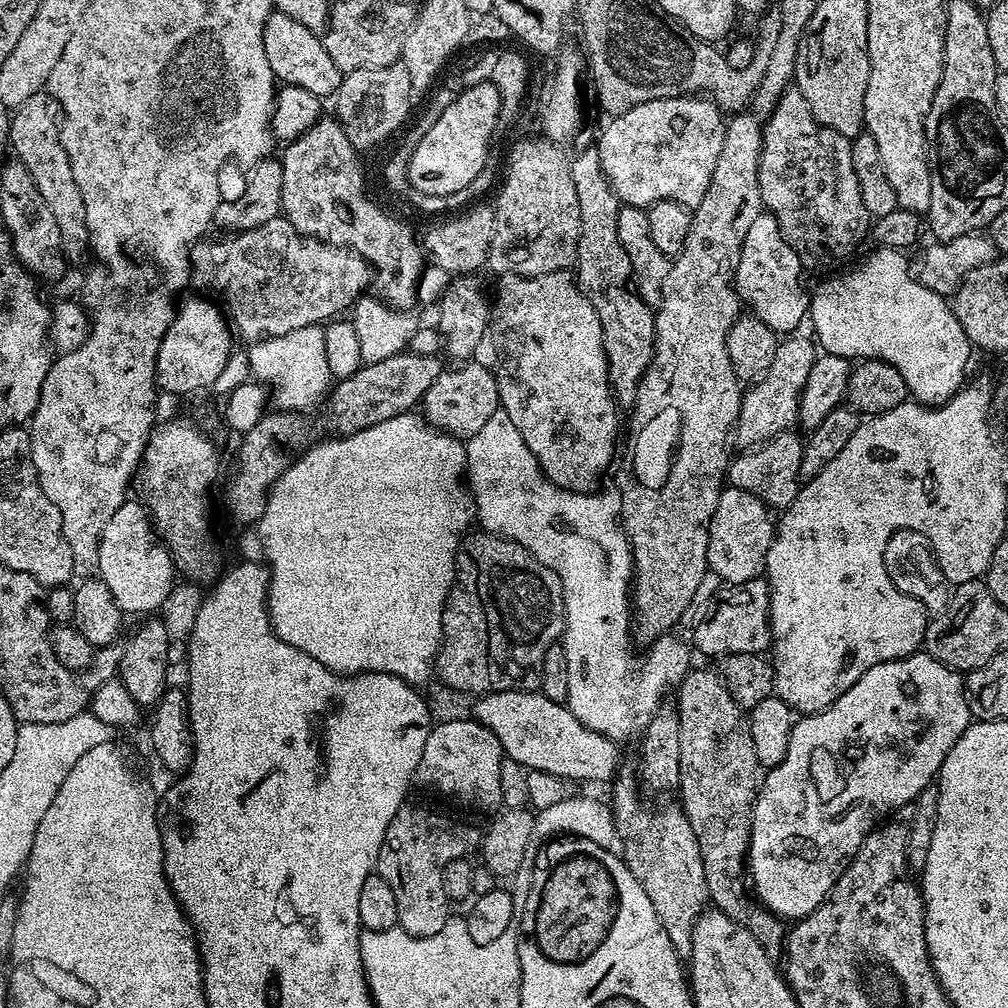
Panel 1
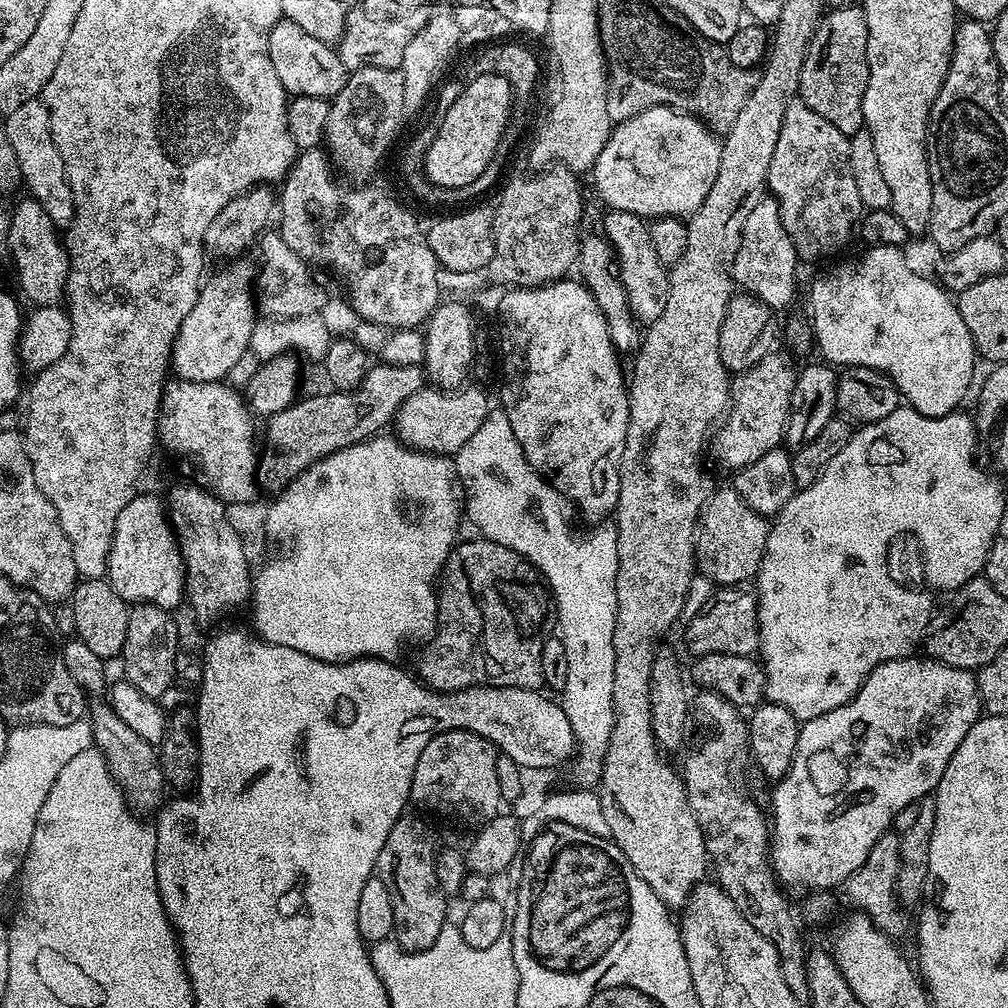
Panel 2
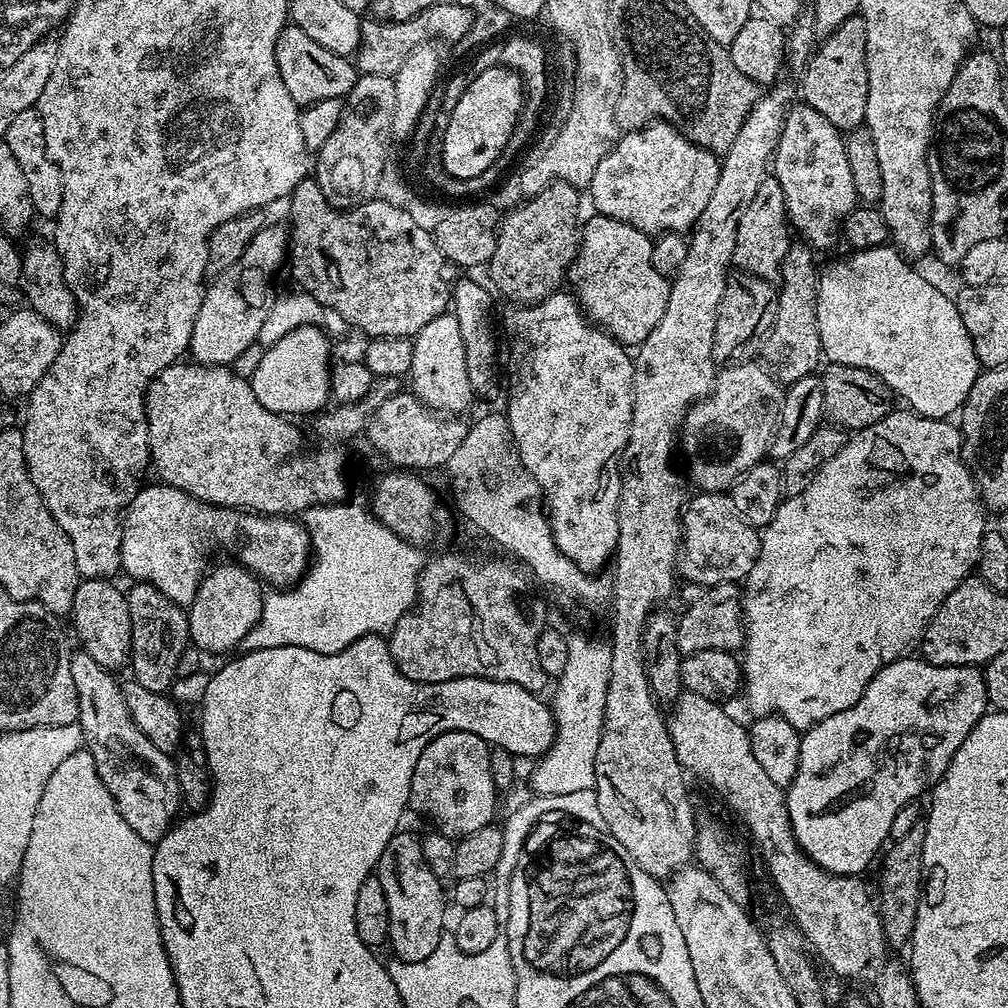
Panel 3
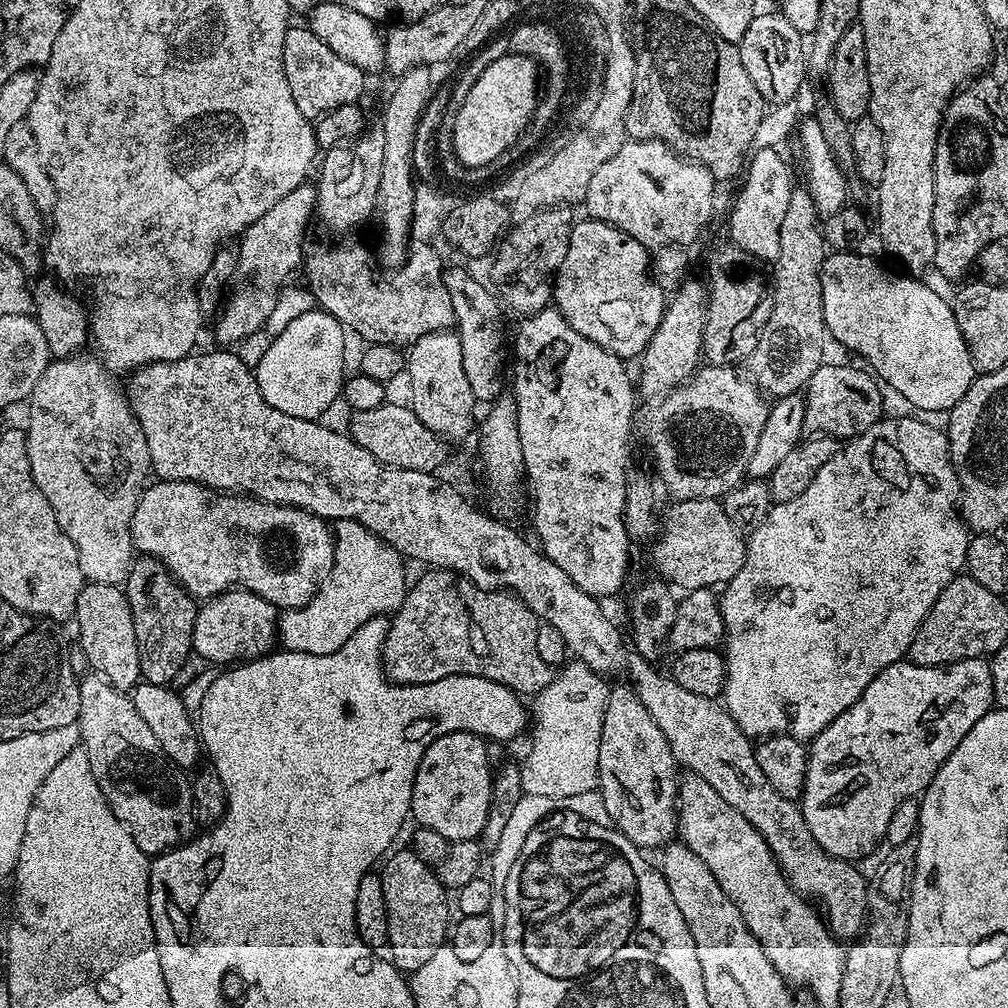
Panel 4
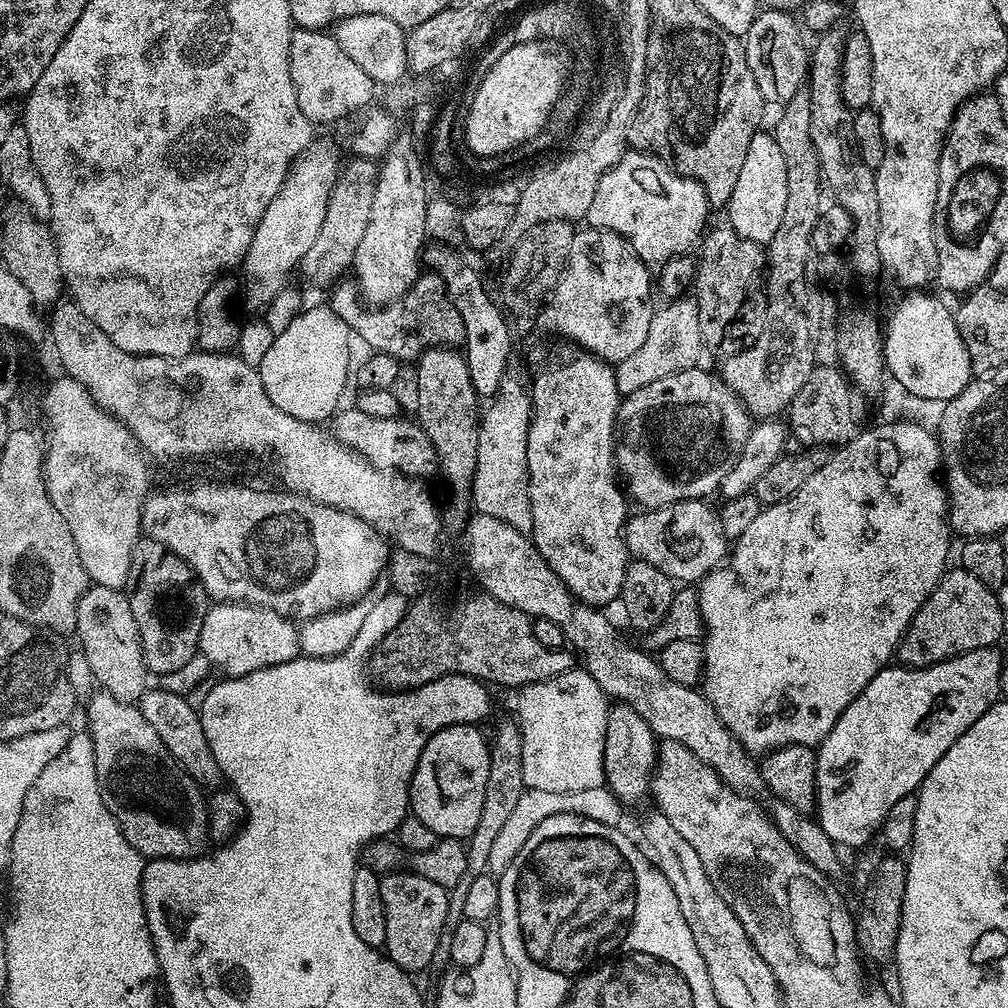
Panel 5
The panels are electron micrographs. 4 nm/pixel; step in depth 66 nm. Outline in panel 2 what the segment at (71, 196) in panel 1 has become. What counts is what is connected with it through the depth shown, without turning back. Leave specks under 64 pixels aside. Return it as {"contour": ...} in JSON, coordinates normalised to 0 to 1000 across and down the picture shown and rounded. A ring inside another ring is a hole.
{"contour":[[[43,98],[22,101],[18,109],[14,109],[3,120],[6,133],[10,137],[10,145],[14,145],[14,154],[18,157],[18,169],[23,182],[28,183],[31,197],[36,198],[50,212],[57,227],[67,228],[75,214],[73,196],[69,188],[69,181],[65,177],[65,169],[62,161],[62,153],[58,153],[58,145],[54,145],[54,137],[50,129],[50,113]]]}

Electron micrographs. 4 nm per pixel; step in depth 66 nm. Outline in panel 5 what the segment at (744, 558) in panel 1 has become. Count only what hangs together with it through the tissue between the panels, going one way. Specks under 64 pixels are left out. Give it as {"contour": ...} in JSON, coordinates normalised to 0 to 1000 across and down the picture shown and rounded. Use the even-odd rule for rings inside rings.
{"contour":[[[678,496],[624,511],[619,521],[619,539],[630,555],[645,559],[668,576],[683,581],[703,571],[724,551],[724,537],[716,530],[713,507],[698,496]]]}

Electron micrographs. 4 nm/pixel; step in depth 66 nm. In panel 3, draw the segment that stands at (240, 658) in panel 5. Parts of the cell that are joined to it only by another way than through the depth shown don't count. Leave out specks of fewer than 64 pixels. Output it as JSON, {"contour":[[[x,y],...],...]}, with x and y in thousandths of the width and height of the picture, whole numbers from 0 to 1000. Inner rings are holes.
{"contour":[[[214,560],[205,564],[198,583],[194,586],[187,609],[188,636],[199,648],[226,647],[237,644],[242,634],[255,618],[262,605],[262,587],[259,576],[255,575],[241,560]],[[235,642],[235,643],[234,643]],[[229,643],[234,643],[230,644]]]}

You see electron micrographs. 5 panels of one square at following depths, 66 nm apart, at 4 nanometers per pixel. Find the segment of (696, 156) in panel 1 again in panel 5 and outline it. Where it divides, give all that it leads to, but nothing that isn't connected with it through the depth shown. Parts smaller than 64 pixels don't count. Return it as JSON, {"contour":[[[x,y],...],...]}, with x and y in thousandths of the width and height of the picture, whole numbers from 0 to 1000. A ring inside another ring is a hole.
{"contour":[[[624,149],[605,170],[595,175],[581,222],[613,232],[638,262],[654,264],[665,256],[686,251],[686,246],[695,241],[702,210],[700,188],[691,179],[676,175],[646,151]]]}

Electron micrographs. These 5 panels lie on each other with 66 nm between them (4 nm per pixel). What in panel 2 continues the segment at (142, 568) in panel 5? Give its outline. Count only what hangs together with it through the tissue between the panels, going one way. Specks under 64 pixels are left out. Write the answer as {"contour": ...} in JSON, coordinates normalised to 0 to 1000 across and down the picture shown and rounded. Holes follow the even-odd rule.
{"contour":[[[136,599],[128,606],[125,637],[121,648],[123,655],[122,674],[129,676],[141,688],[152,692],[162,691],[162,687],[177,671],[174,663],[174,649],[181,641],[179,623],[170,606],[156,599]]]}

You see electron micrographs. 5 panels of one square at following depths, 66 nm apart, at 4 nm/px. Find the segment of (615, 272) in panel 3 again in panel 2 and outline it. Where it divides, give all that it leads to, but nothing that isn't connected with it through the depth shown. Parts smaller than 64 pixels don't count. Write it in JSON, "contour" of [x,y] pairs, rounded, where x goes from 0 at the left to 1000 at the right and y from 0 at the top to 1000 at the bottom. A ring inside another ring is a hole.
{"contour":[[[621,208],[600,209],[598,233],[602,234],[603,241],[615,264],[615,278],[623,293],[623,305],[632,318],[645,322],[653,315],[657,315],[657,308],[661,308],[663,295],[664,267],[653,260],[653,252],[649,252],[649,240],[645,240],[644,223],[640,215],[621,212]]]}

